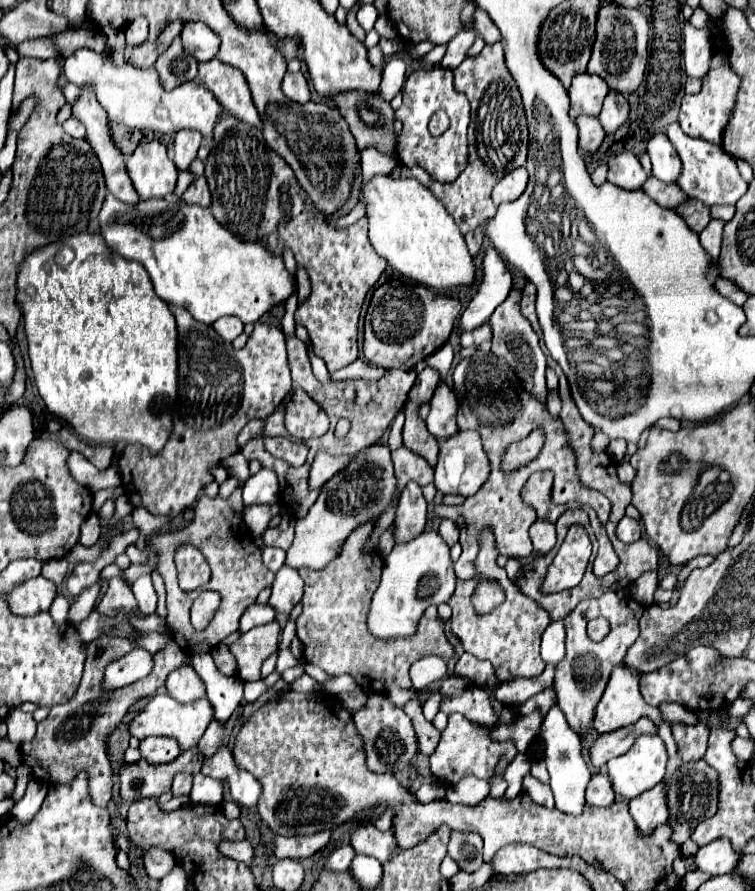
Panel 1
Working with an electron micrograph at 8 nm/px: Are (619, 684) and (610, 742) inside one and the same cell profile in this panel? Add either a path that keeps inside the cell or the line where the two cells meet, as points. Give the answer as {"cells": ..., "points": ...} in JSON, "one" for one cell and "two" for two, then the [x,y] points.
{"cells":"two","points":[[599,734],[609,733],[616,729],[633,725],[643,716],[651,719],[656,725]]}

